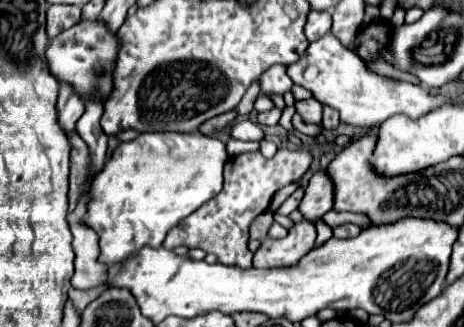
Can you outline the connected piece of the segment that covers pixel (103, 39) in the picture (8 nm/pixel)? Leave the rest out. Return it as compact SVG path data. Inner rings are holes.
M81 20L81 24L75 24L67 32L61 32L55 40L51 40L45 56L47 56L47 62L49 62L51 74L59 82L71 84L73 90L83 98L85 96L99 96L99 86L103 84L103 100L107 100L109 92L105 88L105 82L107 84L111 82L111 72L113 72L113 66L115 66L117 50L119 50L117 36L111 34L103 22ZM101 72L103 72L103 78L101 78Z

